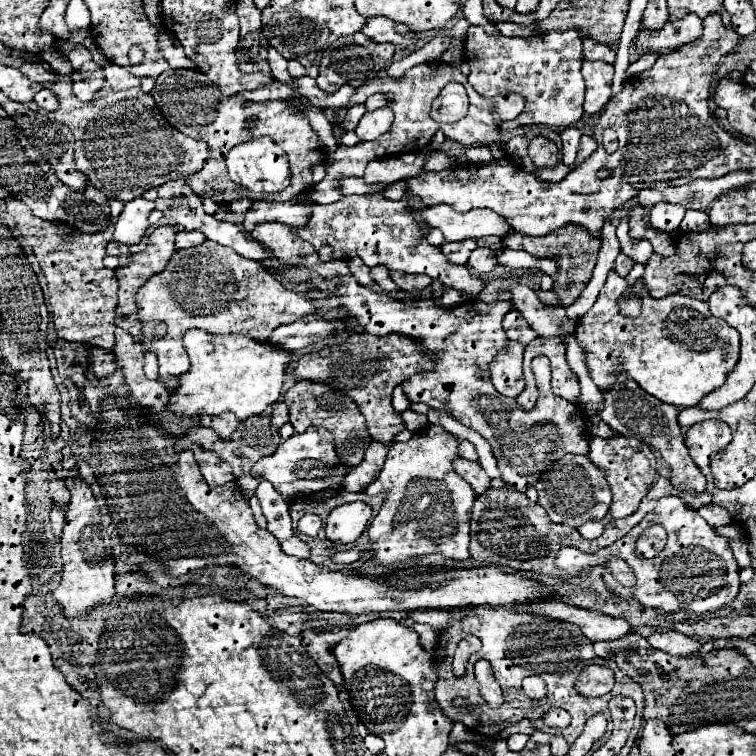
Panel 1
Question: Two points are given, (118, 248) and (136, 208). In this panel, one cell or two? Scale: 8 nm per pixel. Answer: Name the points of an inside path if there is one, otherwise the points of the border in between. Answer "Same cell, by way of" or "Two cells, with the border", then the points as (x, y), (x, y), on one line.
Two cells, with the border (112, 240), (115, 243), (123, 243), (129, 245), (139, 244), (142, 238), (146, 235)

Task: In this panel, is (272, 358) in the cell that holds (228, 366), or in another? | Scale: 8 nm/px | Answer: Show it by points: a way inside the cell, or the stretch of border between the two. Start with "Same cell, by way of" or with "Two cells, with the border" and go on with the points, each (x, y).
Same cell, by way of (250, 362)

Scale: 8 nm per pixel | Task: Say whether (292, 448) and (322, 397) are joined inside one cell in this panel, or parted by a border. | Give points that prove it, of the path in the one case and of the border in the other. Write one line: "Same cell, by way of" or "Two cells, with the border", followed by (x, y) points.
Two cells, with the border (296, 432), (304, 433), (310, 426), (328, 429), (333, 434), (334, 448), (337, 452), (340, 464), (342, 466), (347, 466), (347, 469), (350, 470)

